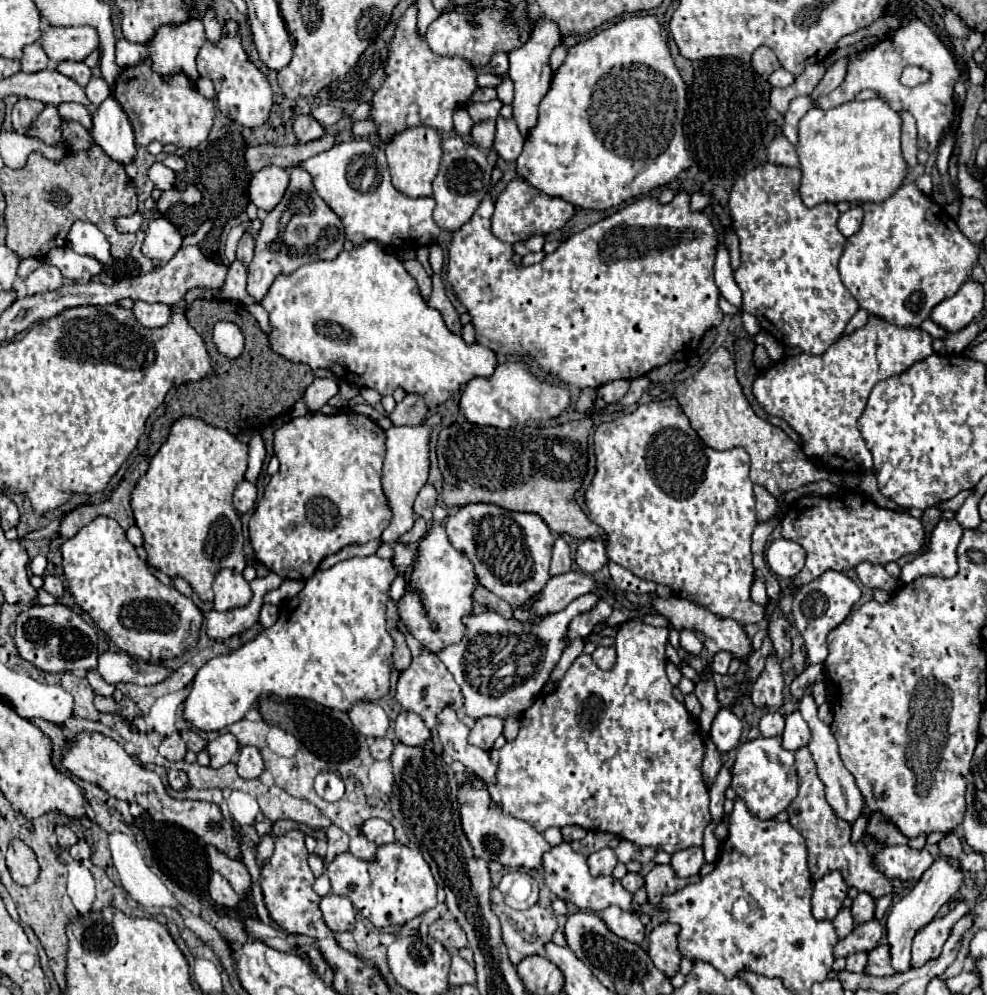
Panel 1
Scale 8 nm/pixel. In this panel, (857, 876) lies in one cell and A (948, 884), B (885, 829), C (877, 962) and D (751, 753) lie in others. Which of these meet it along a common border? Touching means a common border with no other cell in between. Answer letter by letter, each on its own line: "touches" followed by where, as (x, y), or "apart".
A: touches (907, 890)
B: touches (878, 839)
C: apart
D: touches (797, 780)

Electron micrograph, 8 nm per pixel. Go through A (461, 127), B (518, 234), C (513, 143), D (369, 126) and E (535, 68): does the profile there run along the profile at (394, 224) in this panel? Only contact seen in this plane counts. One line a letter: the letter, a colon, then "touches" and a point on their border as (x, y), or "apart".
A: apart
B: apart
C: apart
D: touches (365, 137)
E: apart

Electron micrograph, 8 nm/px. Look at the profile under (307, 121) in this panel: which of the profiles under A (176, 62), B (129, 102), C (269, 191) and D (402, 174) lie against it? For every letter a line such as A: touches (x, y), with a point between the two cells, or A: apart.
A: apart
B: apart
C: apart
D: apart

